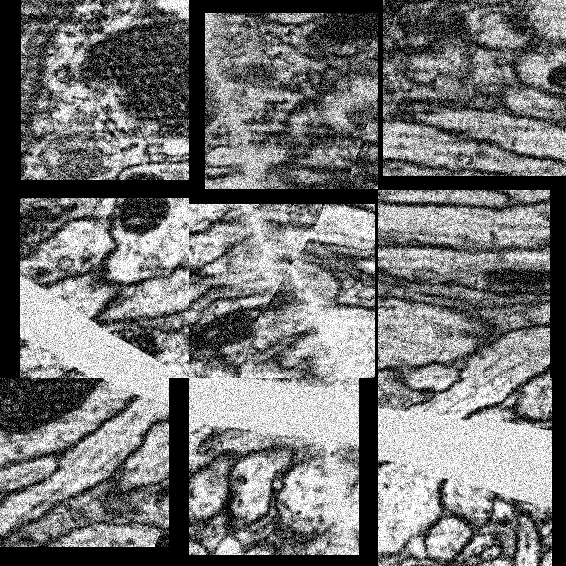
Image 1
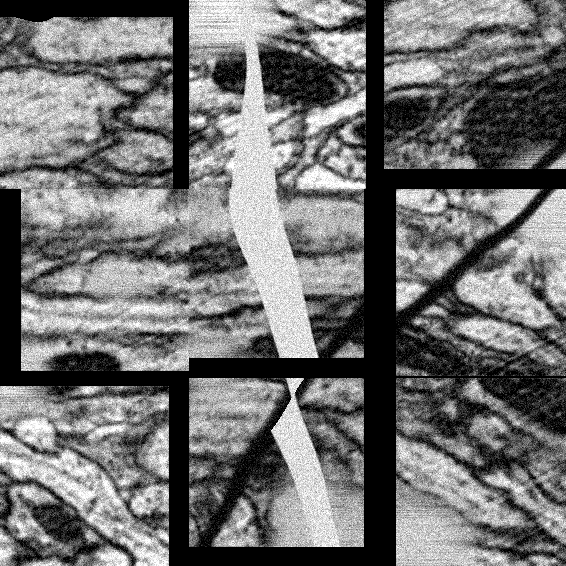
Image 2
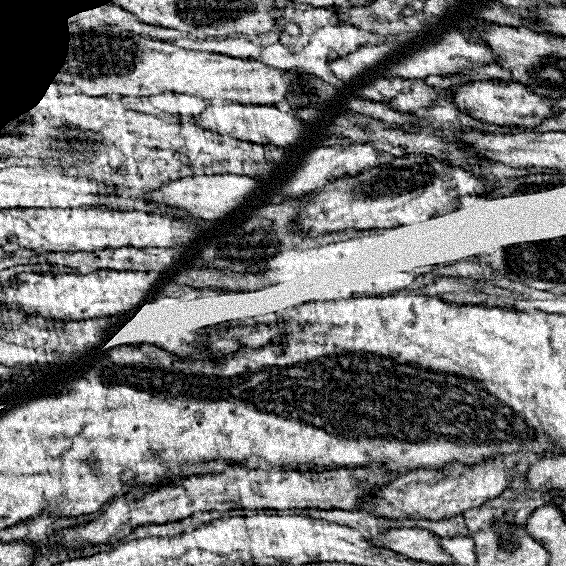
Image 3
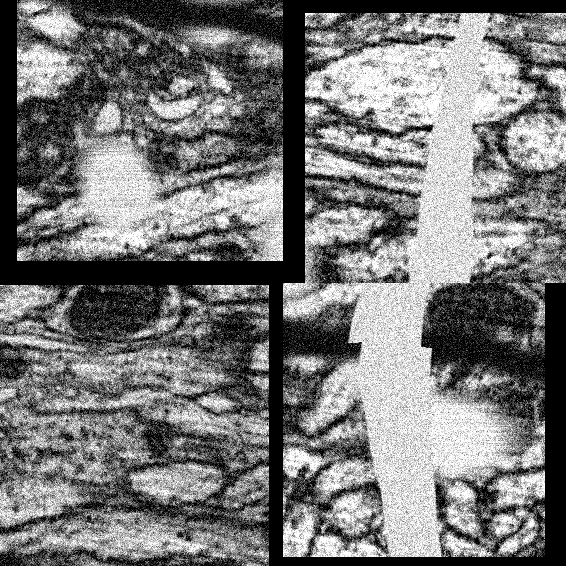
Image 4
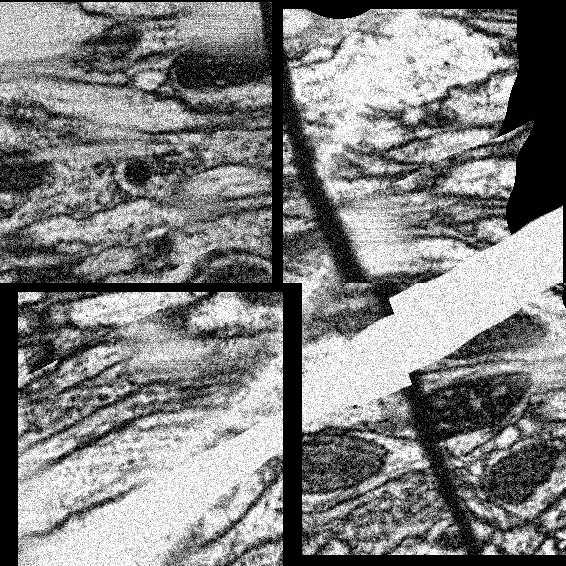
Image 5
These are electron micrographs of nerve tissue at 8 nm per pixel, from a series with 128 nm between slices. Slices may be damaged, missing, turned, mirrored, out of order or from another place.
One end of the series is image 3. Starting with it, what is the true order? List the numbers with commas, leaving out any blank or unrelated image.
3, 4, 5, 2, 1

